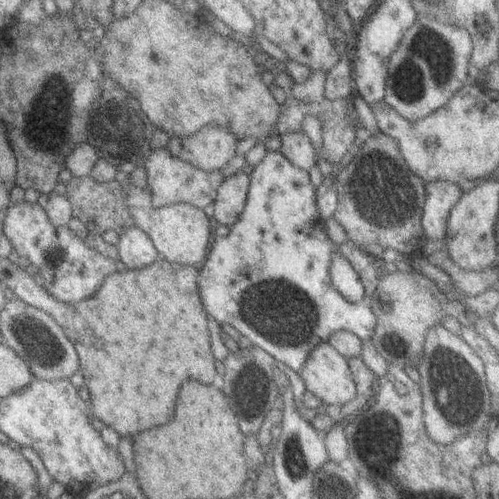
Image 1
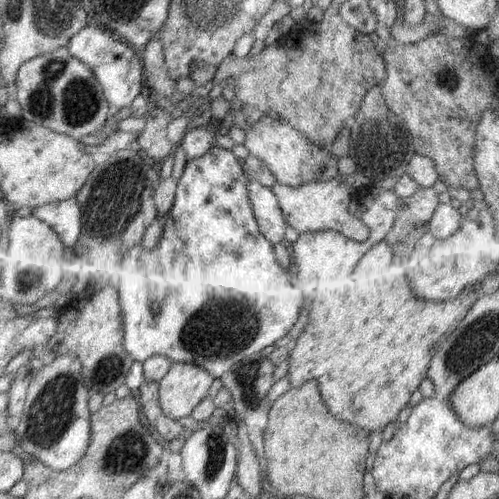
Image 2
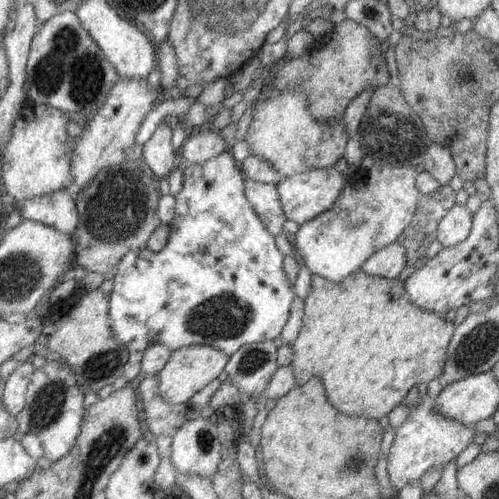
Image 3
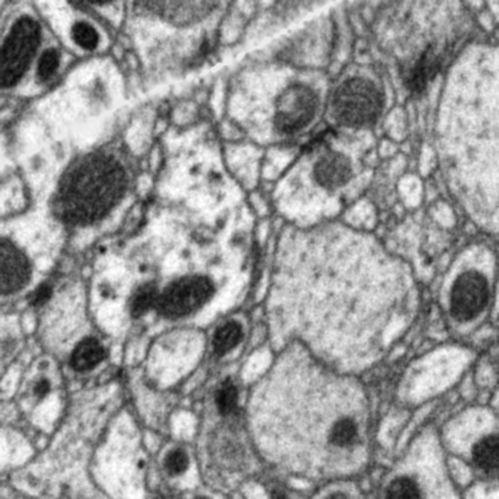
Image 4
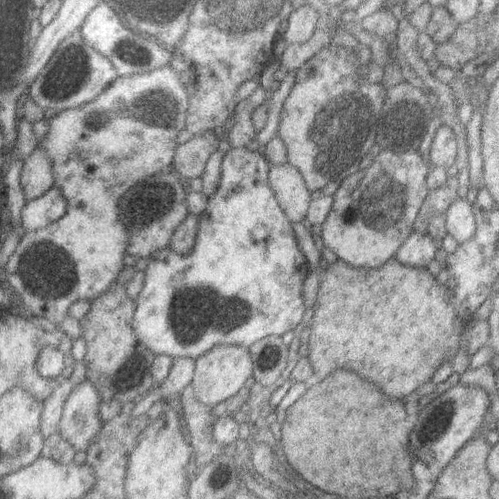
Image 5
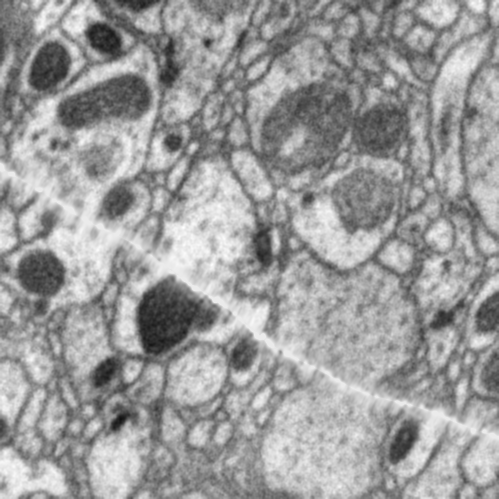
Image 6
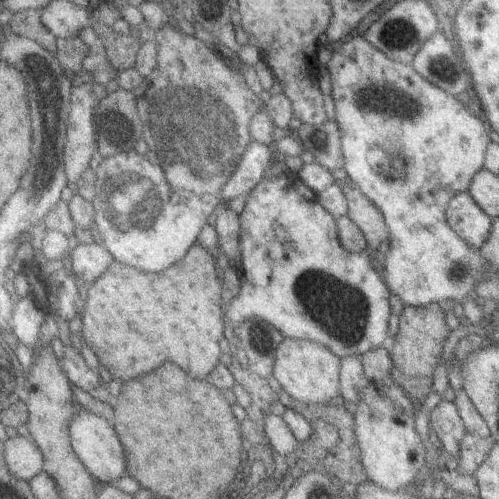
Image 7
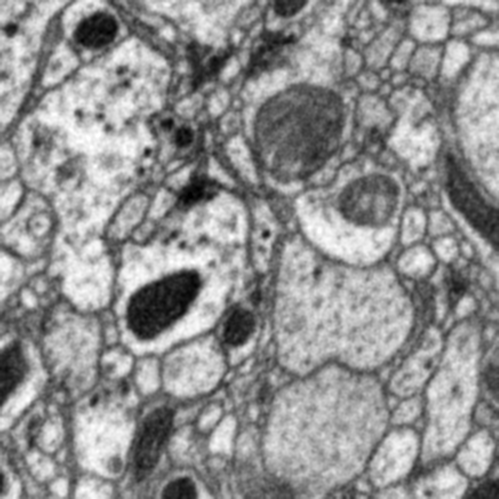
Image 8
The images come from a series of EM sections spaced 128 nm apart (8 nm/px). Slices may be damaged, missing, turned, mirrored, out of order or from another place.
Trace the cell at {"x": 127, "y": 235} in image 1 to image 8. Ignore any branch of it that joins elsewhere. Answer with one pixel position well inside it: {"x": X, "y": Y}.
{"x": 416, "y": 264}

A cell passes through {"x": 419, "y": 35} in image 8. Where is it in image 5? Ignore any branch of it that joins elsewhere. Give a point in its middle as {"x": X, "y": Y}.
{"x": 464, "y": 4}

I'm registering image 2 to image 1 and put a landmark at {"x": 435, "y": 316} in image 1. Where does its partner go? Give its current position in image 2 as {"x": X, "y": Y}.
{"x": 72, "y": 334}

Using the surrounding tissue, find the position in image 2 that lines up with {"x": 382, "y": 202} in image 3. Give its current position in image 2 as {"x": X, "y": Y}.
{"x": 377, "y": 209}

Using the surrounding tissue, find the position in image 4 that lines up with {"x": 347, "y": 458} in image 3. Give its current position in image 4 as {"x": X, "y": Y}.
{"x": 333, "y": 429}

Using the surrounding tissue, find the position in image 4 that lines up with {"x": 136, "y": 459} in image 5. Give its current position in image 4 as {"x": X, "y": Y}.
{"x": 91, "y": 434}

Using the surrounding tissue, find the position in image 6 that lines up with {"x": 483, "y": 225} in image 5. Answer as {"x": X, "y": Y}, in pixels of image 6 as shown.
{"x": 462, "y": 238}

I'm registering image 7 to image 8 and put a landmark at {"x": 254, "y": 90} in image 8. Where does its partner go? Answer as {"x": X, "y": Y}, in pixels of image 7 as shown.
{"x": 244, "y": 90}

